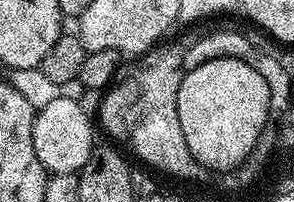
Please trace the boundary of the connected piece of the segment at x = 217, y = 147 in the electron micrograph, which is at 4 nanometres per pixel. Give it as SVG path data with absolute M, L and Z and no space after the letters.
M216 58L207 60L207 64L199 64L199 68L184 71L178 92L178 118L183 128L184 139L191 148L191 154L206 171L221 170L232 172L242 166L247 156L255 148L263 126L270 118L269 105L271 92L267 88L267 80L238 58Z

